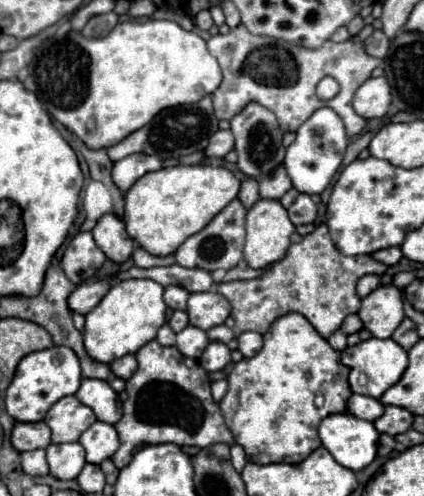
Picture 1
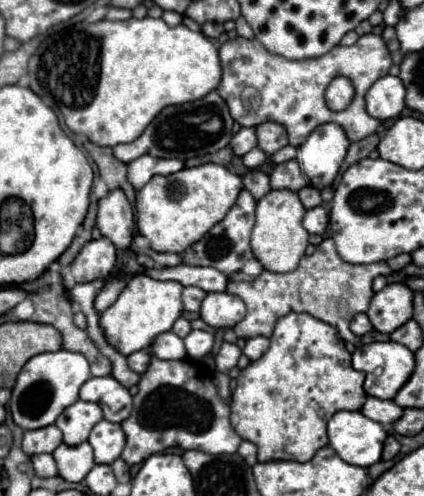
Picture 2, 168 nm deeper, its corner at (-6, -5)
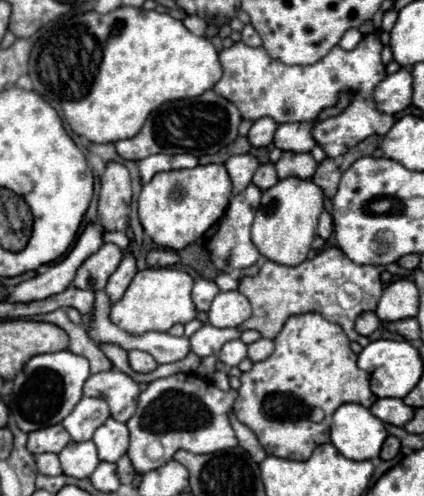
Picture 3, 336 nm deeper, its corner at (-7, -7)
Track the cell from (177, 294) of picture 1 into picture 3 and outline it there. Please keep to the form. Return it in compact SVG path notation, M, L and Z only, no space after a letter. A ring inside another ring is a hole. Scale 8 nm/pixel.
M196 280L194 288L192 288L192 300L194 300L194 306L196 310L208 310L210 308L210 302L214 300L214 296L218 294L218 286L212 282L212 280Z

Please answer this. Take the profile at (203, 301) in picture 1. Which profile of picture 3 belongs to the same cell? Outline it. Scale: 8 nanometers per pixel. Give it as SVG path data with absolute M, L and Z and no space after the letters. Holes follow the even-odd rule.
M220 292L208 310L208 322L216 328L240 326L250 316L250 304L240 292Z

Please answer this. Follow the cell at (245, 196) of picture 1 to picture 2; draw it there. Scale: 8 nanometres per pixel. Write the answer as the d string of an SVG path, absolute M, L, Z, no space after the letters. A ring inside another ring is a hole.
M249 170L243 176L243 188L249 190L255 200L259 200L259 198L263 198L271 190L269 176L263 170Z

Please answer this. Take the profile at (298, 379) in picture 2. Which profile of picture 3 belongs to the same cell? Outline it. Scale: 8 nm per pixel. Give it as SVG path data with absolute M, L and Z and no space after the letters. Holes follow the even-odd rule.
M300 314L300 316L290 316L290 318L286 320L284 328L280 330L280 334L276 336L274 344L276 344L276 350L272 352L272 356L268 356L268 360L256 362L256 364L252 366L252 370L248 370L248 372L244 372L244 374L240 376L242 386L240 386L240 390L238 390L238 400L236 400L236 404L234 404L234 412L236 412L238 420L240 420L242 424L246 424L246 426L256 434L256 438L260 440L260 444L264 446L264 450L266 450L268 456L286 458L286 460L308 460L308 458L312 456L312 452L314 452L320 444L330 442L332 414L336 412L338 406L348 404L348 402L358 402L358 404L362 404L364 408L370 408L370 406L376 402L376 396L370 392L370 376L368 376L368 372L364 372L364 370L360 370L360 368L356 366L356 354L350 350L350 340L346 338L344 330L342 330L338 324L332 324L332 322L324 320L320 314Z

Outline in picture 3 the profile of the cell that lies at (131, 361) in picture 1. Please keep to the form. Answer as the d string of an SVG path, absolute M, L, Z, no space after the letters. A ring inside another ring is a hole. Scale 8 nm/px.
M130 350L130 352L128 352L128 360L130 360L132 370L134 370L134 372L142 372L142 374L152 372L152 370L158 366L158 362L156 362L150 354L146 354L146 352L142 352L142 350Z

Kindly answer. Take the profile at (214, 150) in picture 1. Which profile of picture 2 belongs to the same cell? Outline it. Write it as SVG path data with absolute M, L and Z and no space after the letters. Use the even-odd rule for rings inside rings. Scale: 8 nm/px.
M241 128L241 132L231 138L231 148L233 148L233 152L235 152L237 156L247 154L247 152L253 150L255 146L257 146L255 128Z

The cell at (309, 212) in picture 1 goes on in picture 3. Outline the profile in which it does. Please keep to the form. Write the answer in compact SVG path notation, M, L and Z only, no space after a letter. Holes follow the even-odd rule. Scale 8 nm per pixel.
M324 210L324 212L320 214L320 222L318 222L318 230L316 230L316 232L318 232L318 236L320 236L320 238L324 238L324 240L326 240L326 238L332 234L332 230L334 230L332 216Z

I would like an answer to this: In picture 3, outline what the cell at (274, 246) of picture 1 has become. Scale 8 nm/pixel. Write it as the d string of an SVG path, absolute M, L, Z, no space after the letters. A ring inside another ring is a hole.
M280 180L262 194L262 202L252 224L252 242L268 260L282 266L298 266L308 256L316 236L316 220L322 210L324 196L312 180Z

